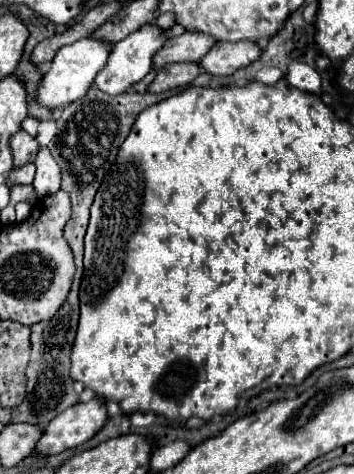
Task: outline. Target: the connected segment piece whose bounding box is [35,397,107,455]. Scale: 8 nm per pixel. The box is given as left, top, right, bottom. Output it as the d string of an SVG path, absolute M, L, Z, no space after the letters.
M101 399L77 403L59 413L43 431L35 445L41 455L55 455L89 441L107 421L107 407Z

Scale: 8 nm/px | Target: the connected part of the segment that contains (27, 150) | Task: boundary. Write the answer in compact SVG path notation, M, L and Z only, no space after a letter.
M25 131L15 133L9 139L9 147L11 147L11 153L13 153L13 169L23 167L27 163L33 163L35 155L39 151L39 143L35 141L35 137L27 135Z

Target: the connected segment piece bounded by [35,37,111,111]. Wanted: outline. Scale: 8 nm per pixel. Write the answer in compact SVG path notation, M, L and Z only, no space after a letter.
M89 37L61 47L51 61L51 69L39 81L39 87L35 91L35 101L41 107L53 111L53 109L63 109L63 107L71 105L73 101L81 99L89 91L89 85L93 83L97 71L105 65L109 51L111 51L109 43L101 43L101 41L89 39Z

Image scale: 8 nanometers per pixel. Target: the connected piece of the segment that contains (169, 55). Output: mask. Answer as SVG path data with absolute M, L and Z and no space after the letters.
M183 33L179 37L169 39L157 51L157 57L153 57L153 69L163 69L165 65L181 63L181 61L197 63L213 45L215 45L215 39L203 33Z

